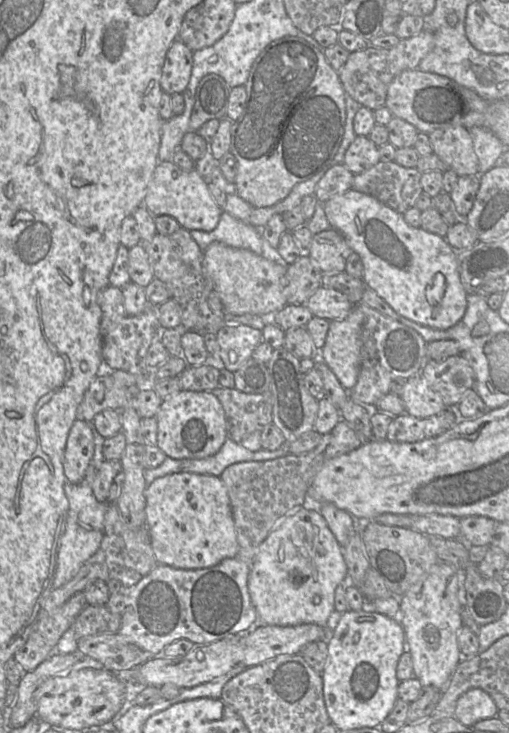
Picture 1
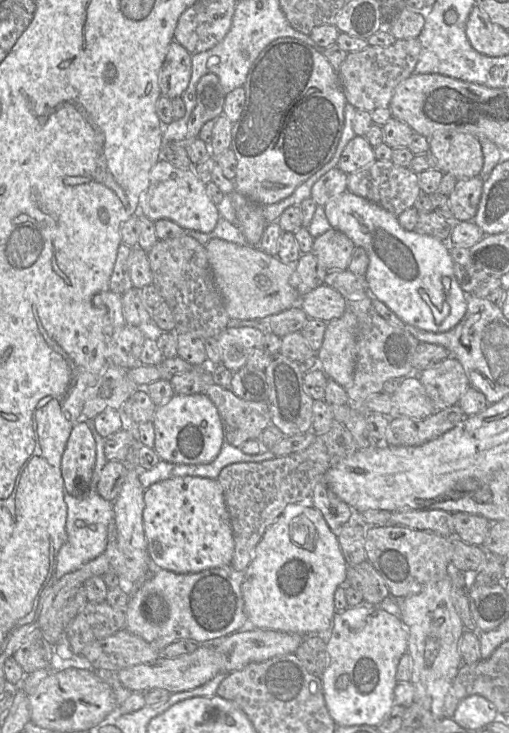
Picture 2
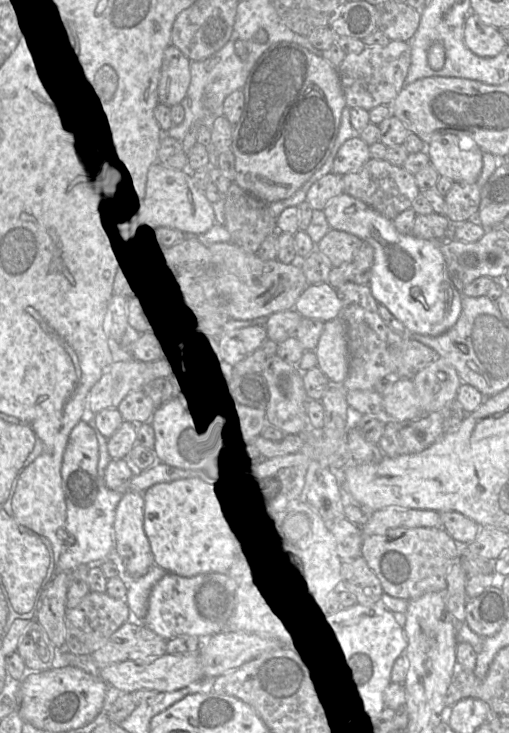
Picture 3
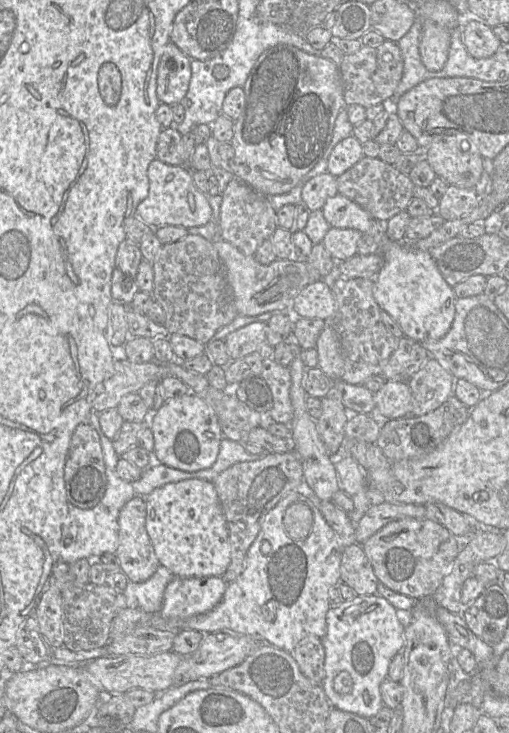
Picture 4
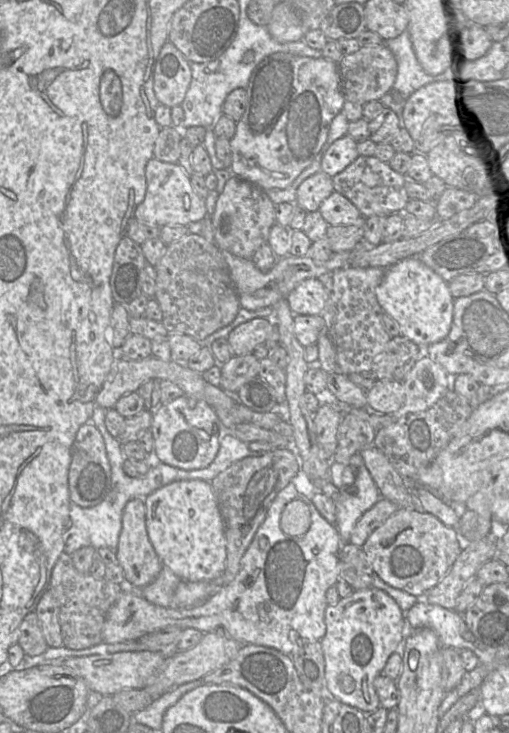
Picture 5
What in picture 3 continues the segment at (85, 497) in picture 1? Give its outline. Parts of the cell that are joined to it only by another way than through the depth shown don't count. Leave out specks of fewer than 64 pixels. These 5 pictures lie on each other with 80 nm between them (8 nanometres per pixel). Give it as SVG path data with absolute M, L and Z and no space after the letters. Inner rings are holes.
M86 397L86 412L82 418L82 421L86 422L95 432L98 444L99 444L99 461L98 461L98 477L99 477L99 489L94 502L88 507L79 507L73 504L65 495L66 499L66 525L65 534L66 540L63 546L61 546L60 555L57 561L57 571L69 572L80 565L93 565L99 564L103 560L110 558L115 553L115 539L114 539L114 520L116 515L116 508L124 493L120 493L116 490L109 489L104 482L104 475L106 467L112 458L108 451L108 440L100 433L95 422L95 414L87 412L87 397Z

